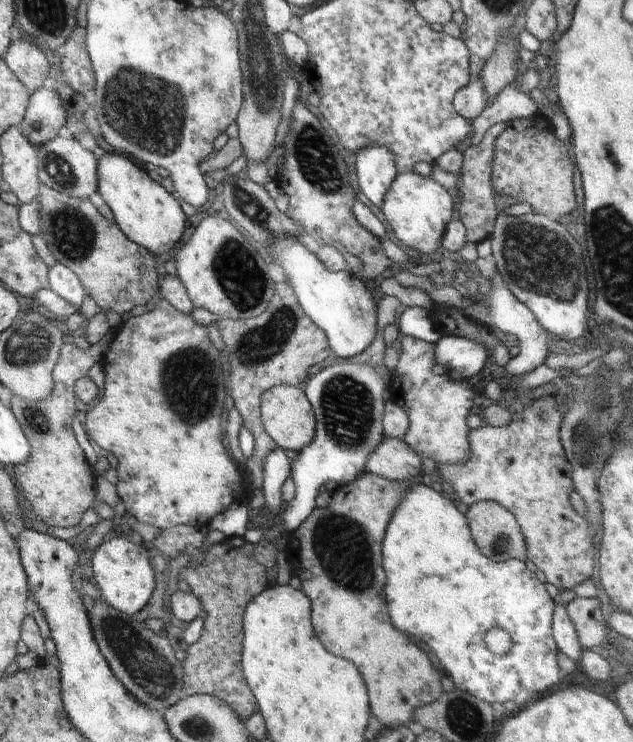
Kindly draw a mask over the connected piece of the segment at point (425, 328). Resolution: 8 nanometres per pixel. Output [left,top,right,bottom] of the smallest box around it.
[396,307,441,344]

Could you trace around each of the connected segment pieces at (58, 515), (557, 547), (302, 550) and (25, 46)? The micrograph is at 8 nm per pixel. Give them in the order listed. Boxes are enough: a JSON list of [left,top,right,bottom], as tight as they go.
[[10,328,116,526],[438,395,598,590],[285,473,440,726],[2,38,49,94]]

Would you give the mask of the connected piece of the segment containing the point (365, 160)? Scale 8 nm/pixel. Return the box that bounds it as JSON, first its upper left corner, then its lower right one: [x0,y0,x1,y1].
[356,145,398,208]

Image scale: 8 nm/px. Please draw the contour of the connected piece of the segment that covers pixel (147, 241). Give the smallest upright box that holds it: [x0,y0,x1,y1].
[97,153,187,256]

